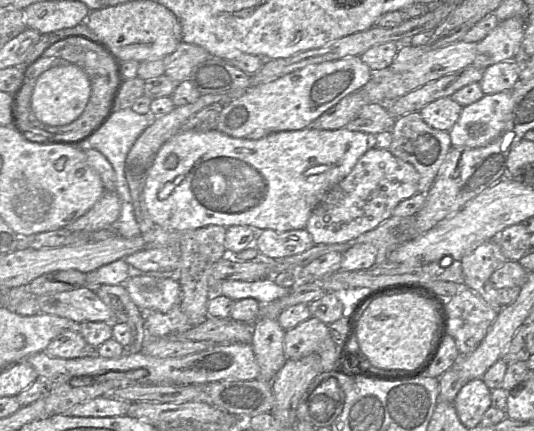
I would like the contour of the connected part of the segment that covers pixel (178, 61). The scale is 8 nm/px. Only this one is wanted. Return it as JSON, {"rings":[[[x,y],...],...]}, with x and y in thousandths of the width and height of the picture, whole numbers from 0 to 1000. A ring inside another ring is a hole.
{"rings":[[[341,97],[322,125],[303,135],[309,144],[307,174],[330,193],[346,188],[361,160],[393,130],[380,109]]]}

